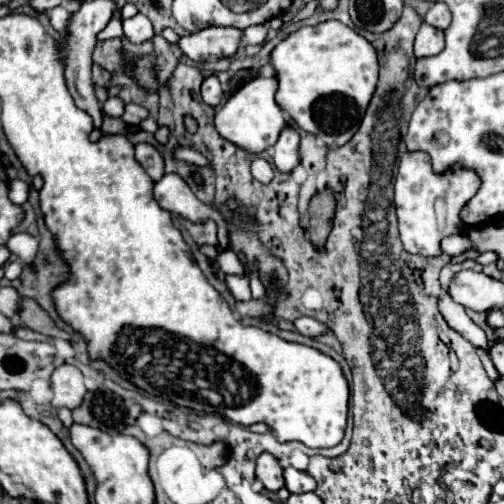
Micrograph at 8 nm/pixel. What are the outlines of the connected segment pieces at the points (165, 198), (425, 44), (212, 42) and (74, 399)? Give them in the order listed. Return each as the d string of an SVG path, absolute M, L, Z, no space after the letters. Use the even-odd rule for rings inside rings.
M164 174L162 180L158 180L154 184L154 198L164 210L170 210L172 214L180 214L180 216L184 216L192 222L202 222L202 220L208 220L208 218L216 220L219 245L224 250L228 248L230 237L222 214L216 208L212 208L210 204L200 202L192 194L192 190L188 188L188 184L182 176Z
M426 22L420 26L420 32L414 42L414 54L416 58L426 58L426 56L436 56L444 50L444 32L428 26Z
M210 26L180 38L180 50L194 62L216 62L238 52L242 30L234 26Z
M72 364L58 366L50 378L50 384L52 384L52 392L54 392L54 400L52 400L54 408L66 406L66 408L74 410L76 406L80 406L80 402L86 394L84 376Z

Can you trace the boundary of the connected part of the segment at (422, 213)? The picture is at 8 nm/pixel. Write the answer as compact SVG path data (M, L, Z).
M404 152L394 182L394 206L404 250L420 256L440 256L440 242L444 238L454 234L466 234L466 226L460 214L478 188L480 178L474 170L448 168L436 174L432 170L432 160L428 158L428 152Z

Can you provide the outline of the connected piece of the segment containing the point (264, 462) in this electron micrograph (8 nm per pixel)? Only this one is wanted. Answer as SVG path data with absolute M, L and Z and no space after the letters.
M268 452L260 454L258 458L256 476L264 484L264 488L270 492L278 492L280 488L284 488L284 470L278 464L278 460Z

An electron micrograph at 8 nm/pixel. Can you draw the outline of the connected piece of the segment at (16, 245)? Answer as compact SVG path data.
M22 232L22 234L12 234L12 236L8 238L6 246L8 246L8 250L10 250L12 254L16 254L16 256L20 258L22 264L30 264L30 262L34 260L34 256L36 256L38 240L36 240L34 236Z

